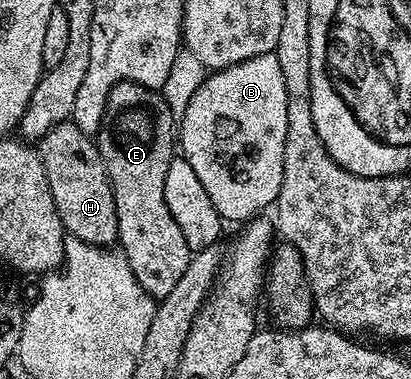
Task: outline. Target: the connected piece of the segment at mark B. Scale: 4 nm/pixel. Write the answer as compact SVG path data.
M267 52L205 75L190 106L178 118L178 148L184 151L182 159L194 166L221 221L247 222L259 217L263 208L271 209L282 190L282 156L286 154L286 78L282 78L276 53Z

